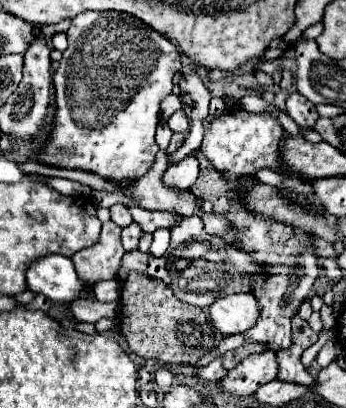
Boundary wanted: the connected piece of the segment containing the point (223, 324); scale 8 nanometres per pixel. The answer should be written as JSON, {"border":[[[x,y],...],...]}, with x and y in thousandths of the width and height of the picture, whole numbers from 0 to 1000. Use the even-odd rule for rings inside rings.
{"border":[[[659,721],[601,750],[601,779],[642,819],[699,819],[746,784],[746,740],[728,721]]]}

